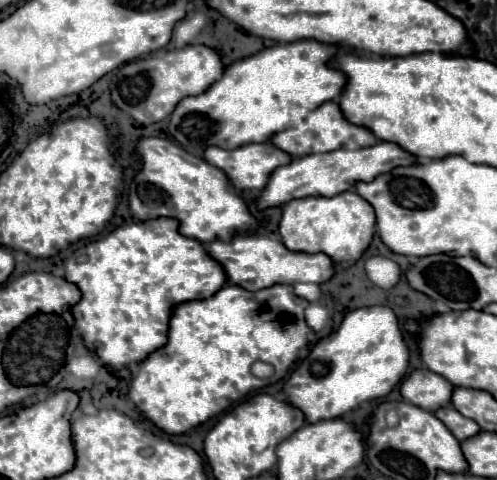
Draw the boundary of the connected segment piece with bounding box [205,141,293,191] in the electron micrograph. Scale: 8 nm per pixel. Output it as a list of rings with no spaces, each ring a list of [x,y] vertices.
[[[253,143],[237,149],[221,149],[209,147],[205,151],[205,159],[227,173],[233,187],[237,189],[263,189],[271,177],[271,173],[291,163],[291,155],[281,151],[275,145],[267,143]]]

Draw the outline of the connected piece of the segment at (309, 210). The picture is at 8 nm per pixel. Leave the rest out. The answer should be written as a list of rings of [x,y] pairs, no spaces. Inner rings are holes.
[[[355,191],[335,197],[303,197],[291,199],[283,207],[279,233],[287,249],[305,253],[327,253],[333,261],[355,261],[371,243],[371,221],[375,231],[375,209]]]

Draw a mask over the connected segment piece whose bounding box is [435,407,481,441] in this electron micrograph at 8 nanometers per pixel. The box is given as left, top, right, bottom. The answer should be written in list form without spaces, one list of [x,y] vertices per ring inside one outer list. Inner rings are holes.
[[[443,407],[443,409],[437,409],[435,411],[435,417],[447,425],[447,429],[459,439],[459,441],[465,441],[469,437],[475,437],[481,429],[479,425],[473,421],[473,419],[467,419],[463,417],[457,409],[453,407]]]

